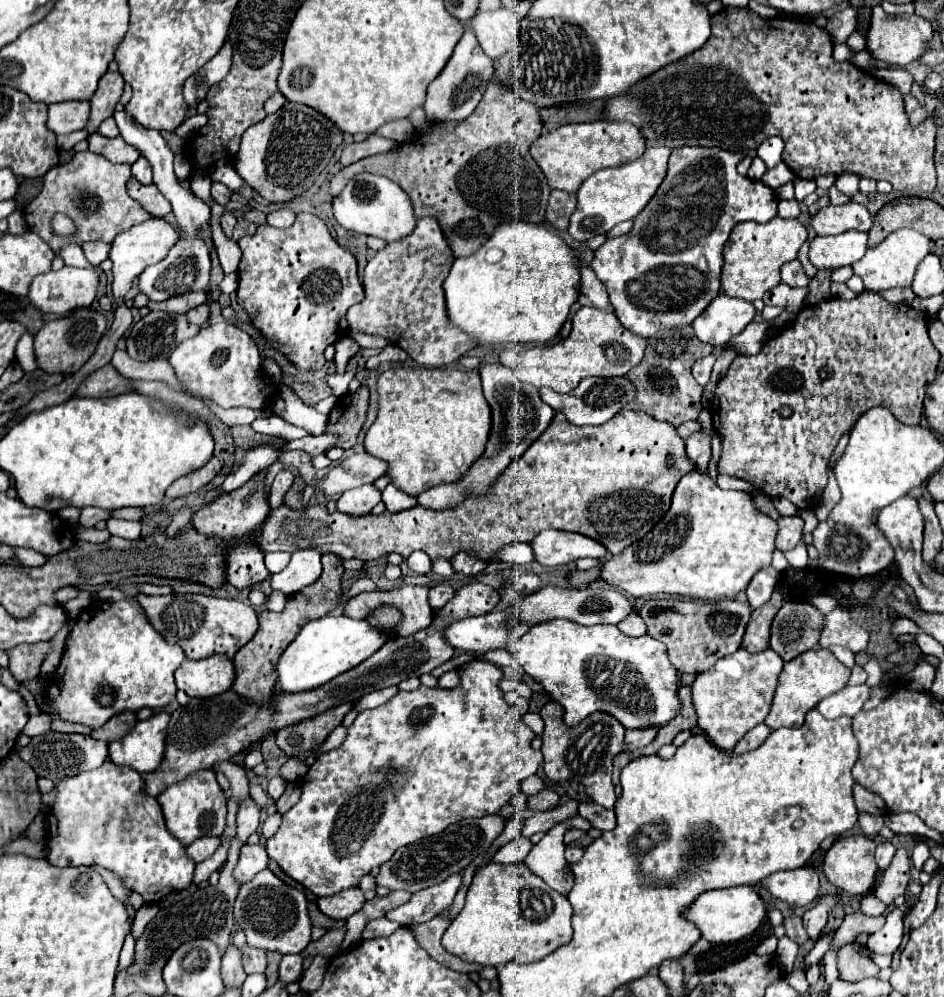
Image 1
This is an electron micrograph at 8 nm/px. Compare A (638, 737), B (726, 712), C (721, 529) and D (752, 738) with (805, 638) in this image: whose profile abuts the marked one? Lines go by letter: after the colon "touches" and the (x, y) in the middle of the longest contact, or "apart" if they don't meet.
A: apart
B: touches (777, 653)
C: apart
D: apart

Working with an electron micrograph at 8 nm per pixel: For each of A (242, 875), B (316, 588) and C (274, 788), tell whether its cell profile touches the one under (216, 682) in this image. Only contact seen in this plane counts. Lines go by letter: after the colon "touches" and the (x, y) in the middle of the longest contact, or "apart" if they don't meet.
A: apart
B: touches (234, 674)
C: apart

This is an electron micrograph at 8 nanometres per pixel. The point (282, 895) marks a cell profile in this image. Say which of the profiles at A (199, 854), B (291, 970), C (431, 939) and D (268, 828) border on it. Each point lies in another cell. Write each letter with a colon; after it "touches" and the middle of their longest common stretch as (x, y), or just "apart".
A: apart
B: touches (291, 953)
C: apart
D: apart

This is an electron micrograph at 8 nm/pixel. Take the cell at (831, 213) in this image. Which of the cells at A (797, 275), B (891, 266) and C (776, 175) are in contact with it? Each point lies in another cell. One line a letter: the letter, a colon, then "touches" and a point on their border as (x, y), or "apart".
A: apart
B: apart
C: apart

